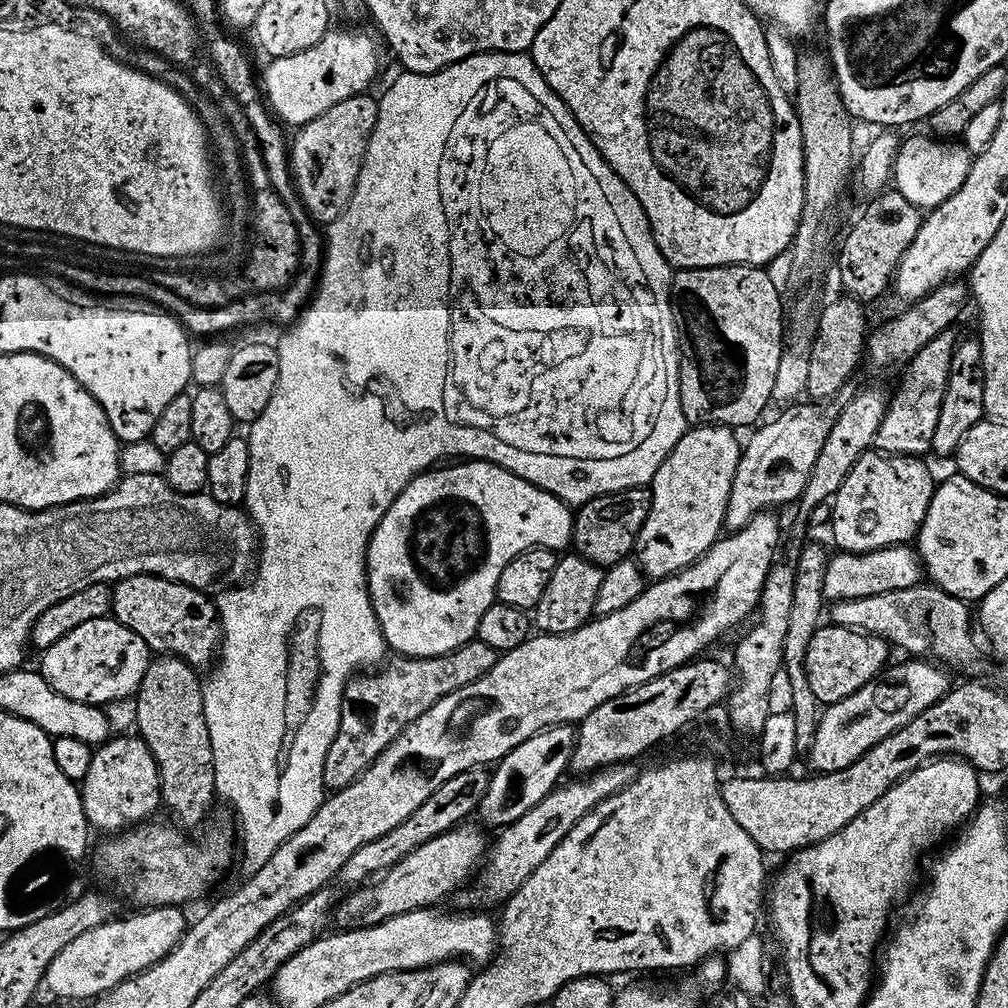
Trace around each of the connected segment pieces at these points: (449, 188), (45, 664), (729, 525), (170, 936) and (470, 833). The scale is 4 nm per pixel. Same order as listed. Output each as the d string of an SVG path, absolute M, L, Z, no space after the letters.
M479 52L473 56L467 56L464 60L454 62L437 72L430 74L418 74L417 72L399 73L400 77L385 90L384 96L379 97L380 109L378 110L378 122L374 126L374 134L368 143L368 149L362 162L362 170L358 174L358 182L354 186L354 194L346 206L346 210L337 220L333 220L326 228L326 255L322 265L318 287L308 305L300 313L300 319L295 321L287 329L288 332L281 338L280 344L275 345L278 354L278 382L266 410L258 414L246 432L246 439L250 446L250 474L246 482L246 494L244 495L243 507L252 521L258 537L258 572L260 576L253 575L247 582L235 587L223 589L215 597L216 615L220 618L220 646L218 659L214 667L207 673L203 681L204 686L204 713L206 714L206 726L210 730L210 750L214 754L214 782L216 783L217 797L222 801L228 800L230 807L236 811L240 819L240 832L238 828L238 848L244 851L245 873L251 874L262 870L266 866L266 858L290 838L318 810L323 802L326 789L324 786L324 763L326 762L326 750L330 750L330 742L334 742L334 734L338 734L338 722L340 721L340 707L342 706L342 694L348 681L357 675L361 670L371 669L379 665L385 659L386 645L384 635L380 629L378 618L374 614L372 599L368 597L368 573L366 571L366 557L368 555L368 543L372 537L376 524L390 510L396 495L400 493L415 476L421 472L427 472L443 456L448 458L471 458L474 460L489 460L492 464L500 464L506 470L518 474L526 482L530 482L539 488L547 488L550 494L554 494L569 506L579 506L590 502L599 496L605 496L611 492L621 492L627 488L643 488L651 485L658 466L674 450L678 438L686 430L686 421L682 414L682 406L679 403L679 391L664 393L664 388L673 387L674 374L680 370L680 350L676 343L676 324L672 321L672 301L670 289L672 286L673 269L668 259L660 253L658 246L652 237L650 222L634 194L614 174L614 170L600 157L600 151L593 146L592 140L580 128L580 123L570 114L570 110L550 90L550 86L542 78L542 74L536 69L531 55L523 52Z
M108 616L82 622L82 626L74 626L74 630L66 634L66 638L58 638L54 646L43 649L41 656L44 657L38 664L38 671L46 678L46 682L50 682L50 686L54 686L54 690L58 690L58 694L66 694L66 698L74 698L78 702L101 706L109 706L115 700L124 700L127 696L128 699L135 697L140 689L142 674L146 674L150 663L150 649L146 642L142 642L142 638L134 634L134 630Z
M849 382L831 400L789 403L781 407L784 409L773 420L765 419L748 441L743 441L738 470L734 470L734 482L730 482L730 498L724 515L725 529L744 528L754 514L779 509L779 504L788 504L791 500L792 503L799 501L806 478L810 478L810 470L814 470L818 450L822 450L826 442L826 434L830 434L838 414L852 401L857 391L857 385Z
M145 907L133 916L121 920L109 918L104 923L78 934L70 946L65 946L53 958L44 975L44 984L56 996L64 1000L91 1001L112 991L124 980L145 972L159 960L165 960L182 939L186 931L186 919L179 907Z
M472 822L457 824L456 827L451 828L449 832L443 832L434 838L430 838L426 842L422 842L422 846L418 846L413 852L406 854L406 858L394 862L394 866L390 866L379 873L378 878L353 887L351 889L353 892L350 893L341 904L339 901L339 903L335 905L334 920L340 923L337 925L339 925L341 929L365 928L371 924L382 922L386 918L394 918L398 914L413 912L416 908L432 908L433 906L439 905L436 903L438 903L443 896L448 895L454 891L455 888L462 887L471 876L473 879L474 873L481 867L490 840L489 837L488 840L484 837L483 830L485 831L485 829L483 827L480 828L475 828Z

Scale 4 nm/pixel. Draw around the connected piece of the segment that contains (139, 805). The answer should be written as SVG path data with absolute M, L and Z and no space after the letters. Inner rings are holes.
M113 735L99 745L90 758L90 770L86 770L86 778L79 781L84 813L93 829L120 830L147 821L151 817L148 815L156 807L161 807L160 775L154 754L150 754L146 742L139 735L131 735Z

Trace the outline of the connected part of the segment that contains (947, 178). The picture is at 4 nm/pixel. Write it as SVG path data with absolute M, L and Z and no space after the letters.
M906 136L900 143L893 164L895 191L921 210L934 209L954 194L965 181L972 165L972 154L963 143L928 136Z

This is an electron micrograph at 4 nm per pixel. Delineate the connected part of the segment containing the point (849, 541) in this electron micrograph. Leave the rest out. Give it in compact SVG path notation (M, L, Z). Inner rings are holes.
M869 450L863 452L850 466L850 474L838 486L830 501L832 519L830 529L836 539L836 548L841 552L873 552L879 548L893 548L896 544L908 544L926 518L926 510L932 501L934 479L932 472L919 456L892 456L889 452Z

